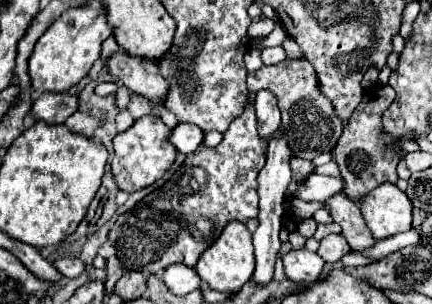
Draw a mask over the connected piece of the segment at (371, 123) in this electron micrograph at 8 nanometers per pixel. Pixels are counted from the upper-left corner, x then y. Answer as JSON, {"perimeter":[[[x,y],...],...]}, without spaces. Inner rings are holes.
{"perimeter":[[[375,84],[373,88],[369,88],[365,92],[367,100],[361,100],[361,104],[357,106],[357,110],[353,112],[349,126],[345,128],[345,132],[341,134],[337,146],[335,146],[335,160],[341,168],[341,176],[345,180],[345,194],[353,200],[357,200],[359,196],[369,194],[373,188],[377,188],[383,182],[397,182],[397,154],[387,150],[387,142],[389,138],[383,136],[381,130],[381,116],[383,112],[391,106],[393,98],[395,98],[395,90],[389,84]]]}

